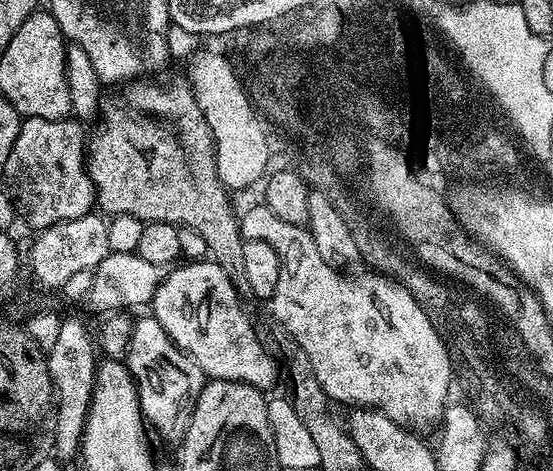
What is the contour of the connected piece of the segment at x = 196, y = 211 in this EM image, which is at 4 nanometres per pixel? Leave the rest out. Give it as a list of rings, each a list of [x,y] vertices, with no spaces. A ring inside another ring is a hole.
[[[150,78],[129,81],[121,90],[111,91],[114,93],[103,99],[98,133],[88,140],[88,173],[94,184],[97,207],[110,218],[128,214],[143,222],[177,222],[183,229],[191,228],[206,243],[211,252],[207,253],[228,274],[239,293],[249,293],[240,220],[234,217],[231,193],[217,176],[214,138],[208,122],[185,79],[166,80],[163,84],[152,81]]]

